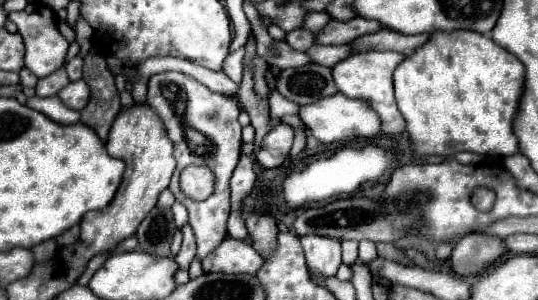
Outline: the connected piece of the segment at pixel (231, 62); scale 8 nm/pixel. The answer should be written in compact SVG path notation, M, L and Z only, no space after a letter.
M242 46L239 50L229 54L223 64L224 73L237 84L242 80L245 54L245 46Z

